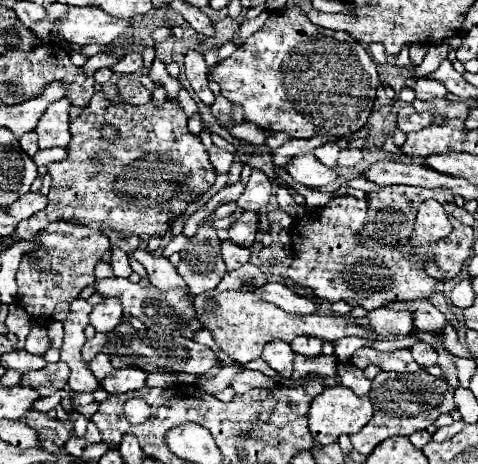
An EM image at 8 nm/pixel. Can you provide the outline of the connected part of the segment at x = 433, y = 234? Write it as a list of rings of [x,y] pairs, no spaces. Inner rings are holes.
[[[428,199],[420,205],[420,211],[418,211],[418,217],[414,223],[412,245],[436,243],[438,239],[446,237],[450,231],[452,231],[452,225],[448,221],[444,207],[438,201]]]

